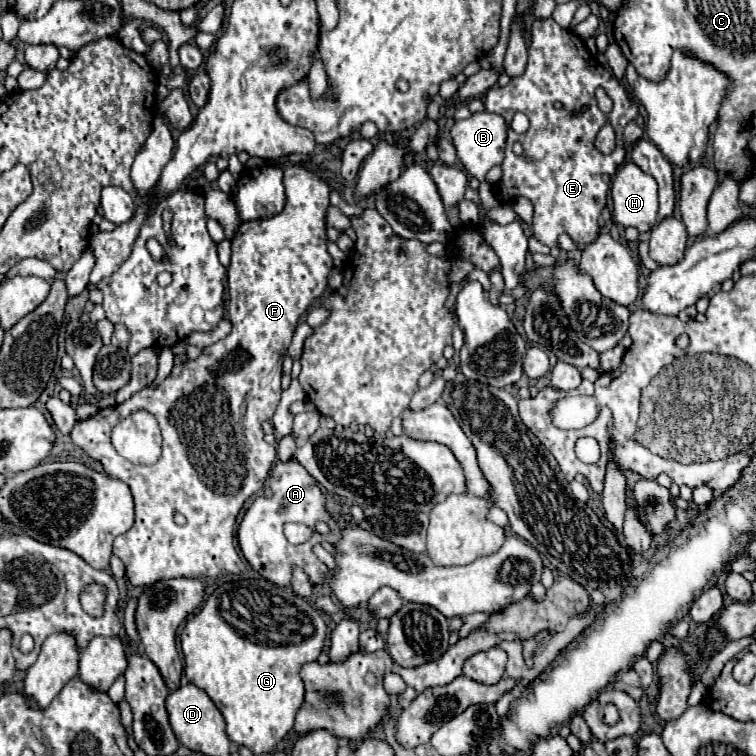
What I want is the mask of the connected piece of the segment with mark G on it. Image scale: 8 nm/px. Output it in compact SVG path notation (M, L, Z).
M238 579L220 585L180 633L188 681L204 689L222 711L228 737L238 745L246 745L252 753L270 753L294 727L294 717L304 701L300 669L320 657L324 639L326 623L320 613L292 589L282 589L268 579Z

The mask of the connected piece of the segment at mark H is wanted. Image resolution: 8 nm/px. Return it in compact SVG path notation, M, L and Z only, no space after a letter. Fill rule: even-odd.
M624 163L612 181L612 217L624 227L650 231L658 221L658 185L636 163Z

